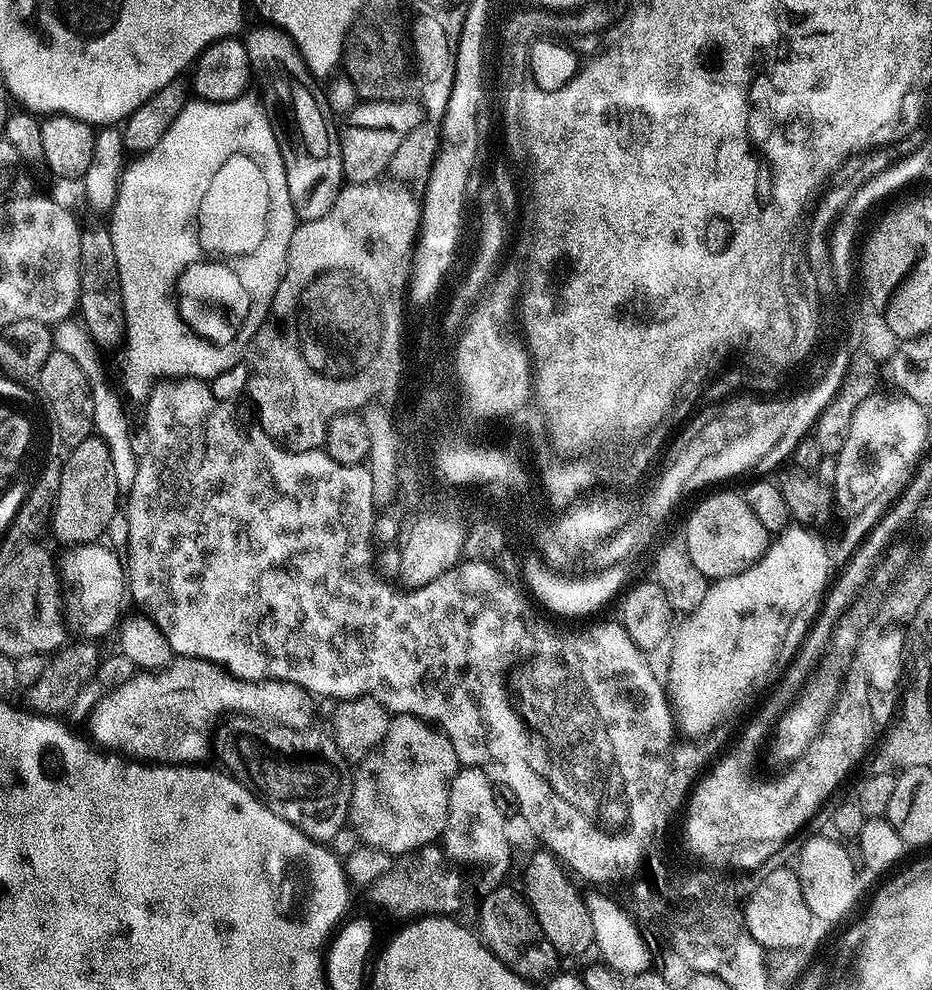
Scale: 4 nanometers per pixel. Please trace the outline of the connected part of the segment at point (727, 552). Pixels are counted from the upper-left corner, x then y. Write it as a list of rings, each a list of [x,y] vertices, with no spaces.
[[[716,490],[708,494],[713,496],[703,497],[705,500],[689,514],[688,525],[682,533],[692,561],[712,582],[733,576],[757,564],[764,557],[764,551],[770,543],[770,534],[762,522],[754,518],[754,510],[750,510],[743,495],[736,493],[735,496],[732,492],[720,491],[724,490]]]

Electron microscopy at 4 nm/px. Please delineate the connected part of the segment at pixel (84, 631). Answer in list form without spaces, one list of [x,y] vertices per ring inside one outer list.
[[[74,544],[67,549],[64,557],[58,560],[58,580],[62,585],[62,620],[69,629],[77,632],[80,638],[104,636],[121,623],[120,611],[126,604],[126,568],[104,545]]]

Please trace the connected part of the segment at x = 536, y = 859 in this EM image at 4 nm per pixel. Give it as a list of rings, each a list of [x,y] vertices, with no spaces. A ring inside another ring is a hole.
[[[547,850],[539,851],[529,858],[528,865],[524,868],[522,889],[529,907],[536,916],[539,933],[561,957],[580,956],[588,951],[591,953],[596,943],[594,922],[590,922],[590,910],[584,902],[584,896],[572,885],[568,878],[569,873],[561,861]]]

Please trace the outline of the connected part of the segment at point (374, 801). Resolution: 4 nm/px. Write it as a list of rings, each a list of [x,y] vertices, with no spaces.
[[[396,714],[389,719],[386,738],[379,746],[371,752],[365,760],[359,761],[354,768],[354,779],[352,782],[352,797],[348,807],[347,823],[365,845],[376,847],[378,850],[388,852],[393,858],[402,855],[404,852],[413,852],[427,844],[436,844],[443,837],[446,826],[446,814],[448,813],[448,784],[456,776],[461,767],[460,760],[454,754],[454,746],[446,739],[439,728],[431,725],[426,720],[419,720],[416,716]]]

